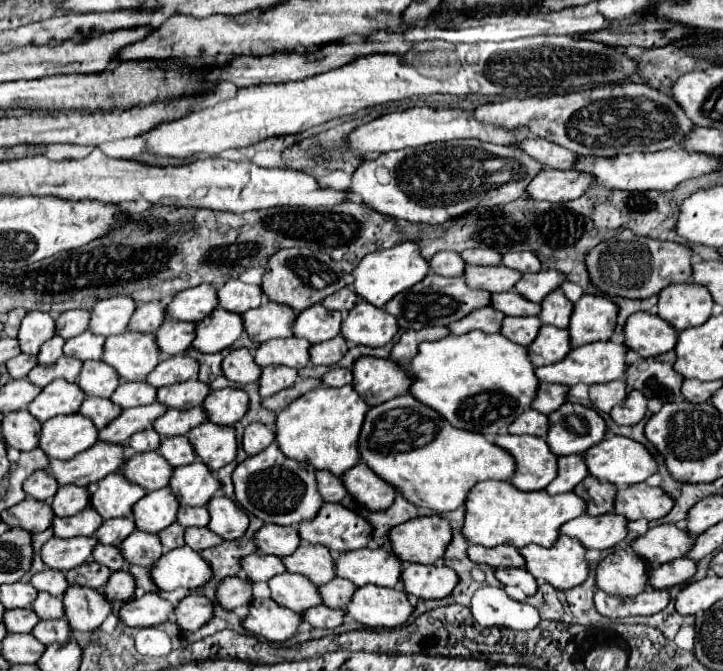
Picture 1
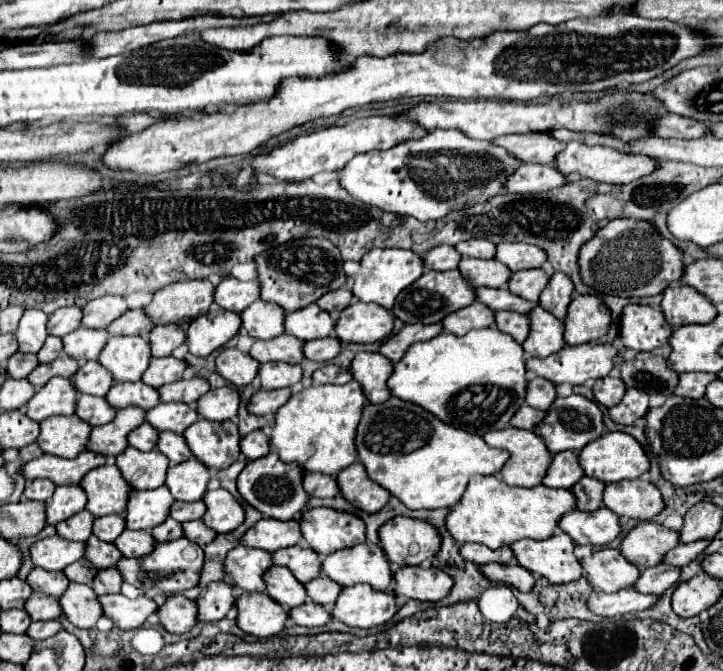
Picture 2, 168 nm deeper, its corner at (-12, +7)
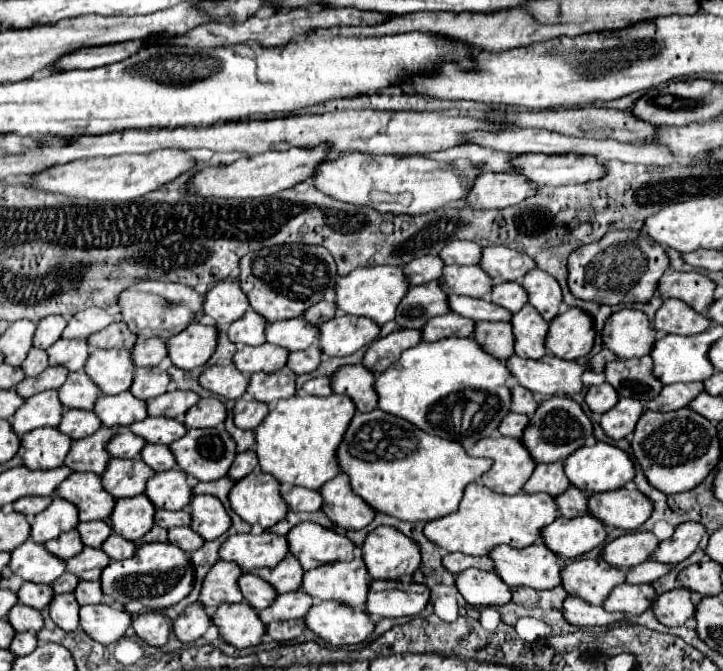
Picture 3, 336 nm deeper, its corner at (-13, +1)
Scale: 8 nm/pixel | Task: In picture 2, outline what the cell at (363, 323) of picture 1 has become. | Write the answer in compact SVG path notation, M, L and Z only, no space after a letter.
M353 301L339 313L335 335L343 343L375 343L393 333L393 313L377 303Z

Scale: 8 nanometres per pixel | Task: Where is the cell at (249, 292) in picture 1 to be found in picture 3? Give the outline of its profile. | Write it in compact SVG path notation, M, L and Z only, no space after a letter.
M236 281L216 283L204 297L204 315L212 317L220 329L226 329L232 321L242 317L250 305L246 305L246 295L238 289Z

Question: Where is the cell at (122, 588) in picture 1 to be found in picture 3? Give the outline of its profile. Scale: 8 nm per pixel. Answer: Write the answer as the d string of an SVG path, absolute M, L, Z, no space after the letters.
M80 581L78 587L74 589L74 597L78 601L78 605L88 605L88 603L100 603L102 599L102 591L100 591L100 585L98 581Z

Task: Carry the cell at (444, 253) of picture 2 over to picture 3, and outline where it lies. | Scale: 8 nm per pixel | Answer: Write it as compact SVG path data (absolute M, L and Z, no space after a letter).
M424 255L424 257L412 259L406 267L402 267L402 271L410 279L410 285L422 285L422 283L428 283L428 281L440 279L442 277L442 267L444 265L442 265L440 257Z

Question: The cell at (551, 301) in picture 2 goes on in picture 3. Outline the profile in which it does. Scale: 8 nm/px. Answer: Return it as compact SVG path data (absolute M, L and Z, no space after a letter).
M532 269L524 275L522 287L528 293L528 303L536 307L546 321L552 321L558 315L562 305L562 289L554 277L550 277L546 271Z

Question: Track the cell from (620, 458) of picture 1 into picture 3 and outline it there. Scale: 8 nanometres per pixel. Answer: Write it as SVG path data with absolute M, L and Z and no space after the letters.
M596 443L592 447L580 447L578 451L574 451L570 457L566 457L564 461L564 471L566 477L570 479L570 483L586 493L604 493L604 491L614 491L620 489L622 485L626 485L628 481L634 479L634 465L630 461L630 457L608 443Z

